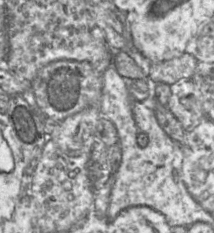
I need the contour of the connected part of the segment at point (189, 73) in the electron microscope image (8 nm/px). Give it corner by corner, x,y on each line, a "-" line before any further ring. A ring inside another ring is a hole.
187,52
166,61
152,63
149,80
154,84
166,83
172,86
183,80
192,79
197,63
196,57

